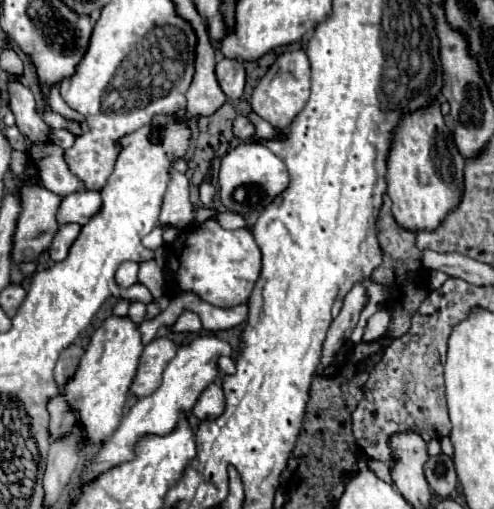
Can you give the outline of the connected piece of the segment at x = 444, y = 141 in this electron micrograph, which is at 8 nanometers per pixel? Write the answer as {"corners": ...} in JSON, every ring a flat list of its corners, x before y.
{"corners":[[439,99,431,101,427,109,417,109,399,119,399,125,393,129,393,143,387,153,387,195,391,197,393,217,411,231,433,231,445,219,445,215,455,209,463,195,463,157,457,151,453,133,443,121]]}

